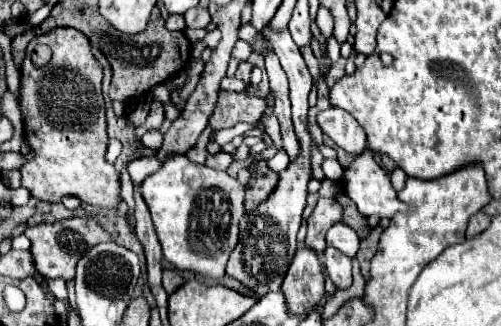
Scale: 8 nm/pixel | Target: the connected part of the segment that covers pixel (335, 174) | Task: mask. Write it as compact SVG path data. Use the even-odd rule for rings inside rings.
M325 160L325 162L323 162L323 172L325 172L325 176L327 176L329 180L333 180L333 182L343 176L343 168L341 168L341 164L339 164L337 160Z

